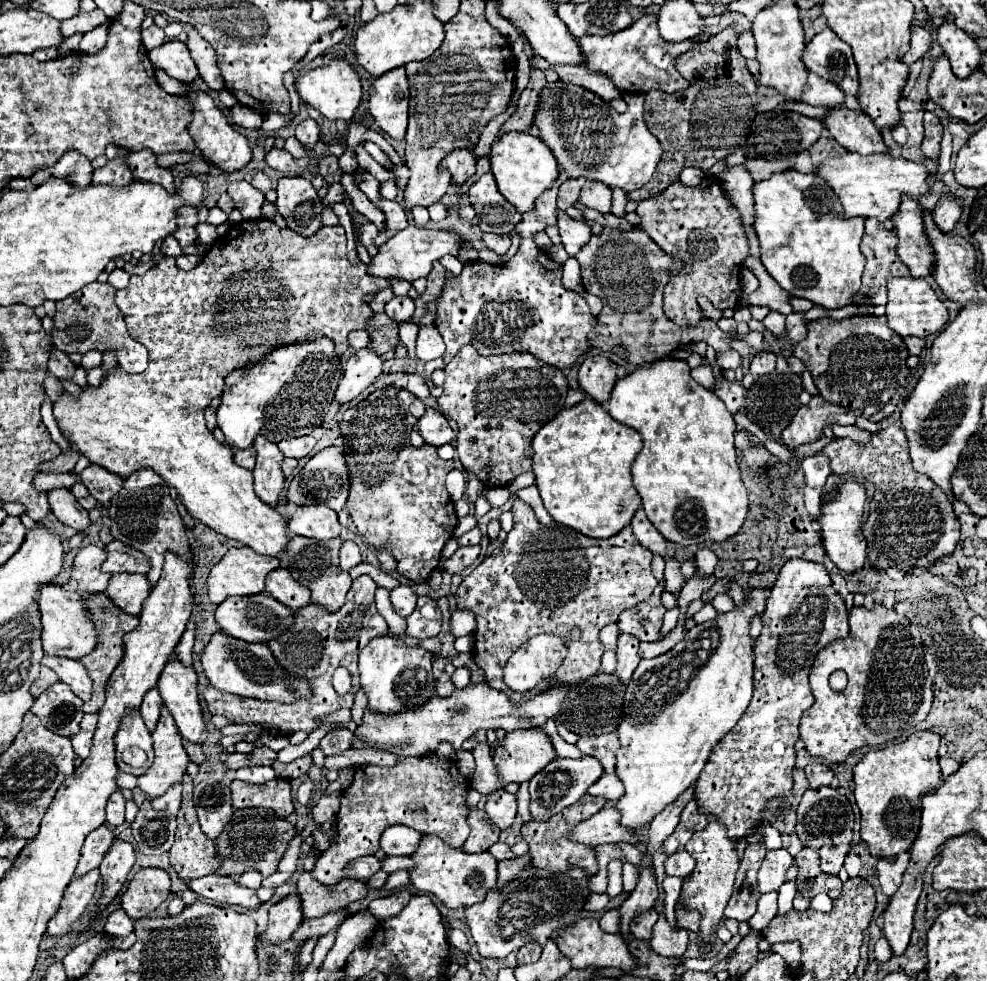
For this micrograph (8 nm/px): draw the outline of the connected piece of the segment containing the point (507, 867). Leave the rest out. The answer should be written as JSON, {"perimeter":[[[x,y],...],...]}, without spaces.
{"perimeter":[[[522,856],[522,858],[516,858],[516,860],[500,860],[498,862],[498,890],[502,890],[508,882],[516,880],[520,876],[520,872],[530,864],[528,862],[530,856]]]}

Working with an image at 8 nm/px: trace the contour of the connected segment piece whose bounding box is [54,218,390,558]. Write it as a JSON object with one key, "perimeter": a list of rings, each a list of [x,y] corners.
{"perimeter":[[[258,218],[258,220],[248,220],[248,222],[240,222],[240,224],[234,224],[230,226],[230,230],[218,238],[212,248],[208,250],[208,254],[204,254],[202,262],[190,270],[190,272],[184,272],[180,270],[176,264],[174,264],[174,258],[168,258],[164,256],[156,266],[152,266],[144,276],[130,276],[130,284],[128,288],[124,290],[118,290],[116,292],[116,306],[122,310],[124,314],[124,320],[126,320],[126,326],[128,326],[128,332],[132,338],[136,338],[136,342],[140,342],[142,346],[148,348],[148,354],[150,354],[150,364],[148,364],[148,370],[142,372],[142,374],[126,374],[122,372],[120,368],[112,374],[108,374],[102,384],[98,388],[92,388],[88,386],[86,390],[82,390],[80,394],[80,400],[74,400],[72,396],[68,396],[66,392],[58,398],[58,402],[54,404],[54,418],[58,422],[58,428],[62,430],[62,434],[70,440],[70,444],[76,444],[78,450],[92,462],[92,464],[98,464],[102,468],[106,468],[108,472],[112,474],[118,474],[122,478],[128,478],[134,470],[142,470],[142,468],[152,468],[156,470],[156,474],[160,474],[168,486],[176,488],[178,492],[178,498],[182,500],[182,504],[186,506],[188,514],[192,514],[194,518],[198,518],[200,522],[204,522],[206,526],[210,526],[212,530],[224,534],[226,538],[232,538],[232,540],[238,540],[250,548],[254,548],[258,554],[264,554],[264,556],[276,556],[280,558],[282,552],[286,550],[286,544],[288,544],[288,526],[284,522],[284,518],[278,514],[278,510],[270,508],[268,504],[264,504],[256,494],[254,494],[254,478],[252,478],[252,472],[250,470],[244,470],[240,468],[234,460],[232,460],[232,450],[224,444],[220,444],[212,432],[206,428],[206,420],[204,420],[204,410],[208,406],[208,400],[216,398],[222,394],[224,390],[224,378],[228,372],[236,370],[238,366],[246,366],[248,362],[254,362],[254,360],[260,360],[264,354],[268,354],[270,350],[278,348],[278,346],[284,346],[284,344],[292,344],[294,340],[300,340],[302,336],[308,336],[310,332],[322,332],[324,336],[332,338],[334,344],[336,344],[336,354],[344,354],[348,350],[348,332],[352,330],[360,330],[360,328],[366,328],[366,320],[374,314],[370,310],[370,306],[362,300],[364,294],[370,294],[370,292],[380,292],[384,290],[388,284],[388,280],[380,280],[380,278],[374,278],[374,276],[368,276],[366,274],[366,266],[364,264],[358,264],[358,266],[352,266],[346,258],[346,245],[347,239],[344,234],[344,228],[342,226],[324,226],[322,230],[318,230],[318,234],[314,234],[312,238],[304,238],[304,236],[298,236],[296,232],[292,232],[290,228],[280,228],[276,226],[274,222],[266,220],[266,218]]]}

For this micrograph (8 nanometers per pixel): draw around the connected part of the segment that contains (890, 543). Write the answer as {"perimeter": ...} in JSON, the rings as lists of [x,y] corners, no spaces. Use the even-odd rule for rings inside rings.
{"perimeter":[[[888,426],[872,434],[868,444],[838,438],[832,440],[822,454],[830,458],[830,468],[836,476],[870,480],[876,488],[872,494],[872,510],[864,524],[868,562],[874,568],[900,568],[910,572],[914,568],[930,568],[938,558],[954,552],[960,538],[960,524],[952,504],[928,476],[914,472],[902,428]]]}

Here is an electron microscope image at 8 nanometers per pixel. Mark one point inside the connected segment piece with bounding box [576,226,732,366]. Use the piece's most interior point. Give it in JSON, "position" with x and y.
{"position":[626,270]}

